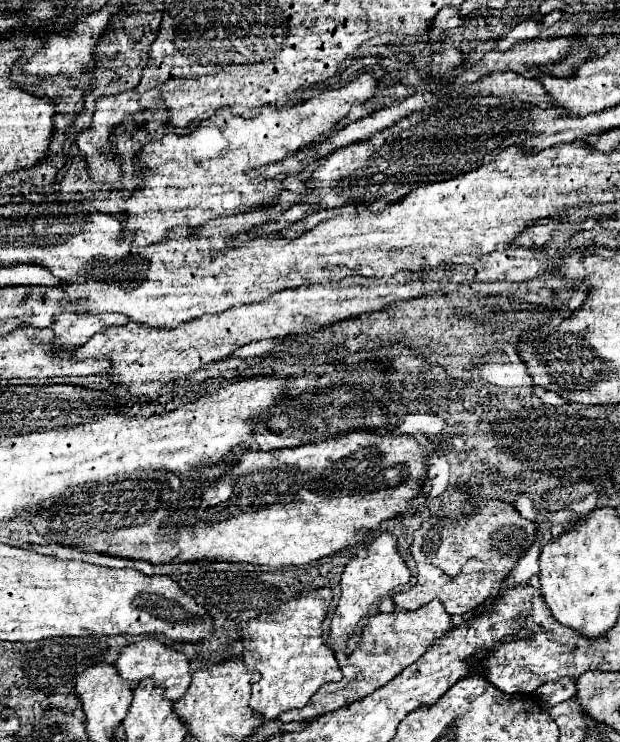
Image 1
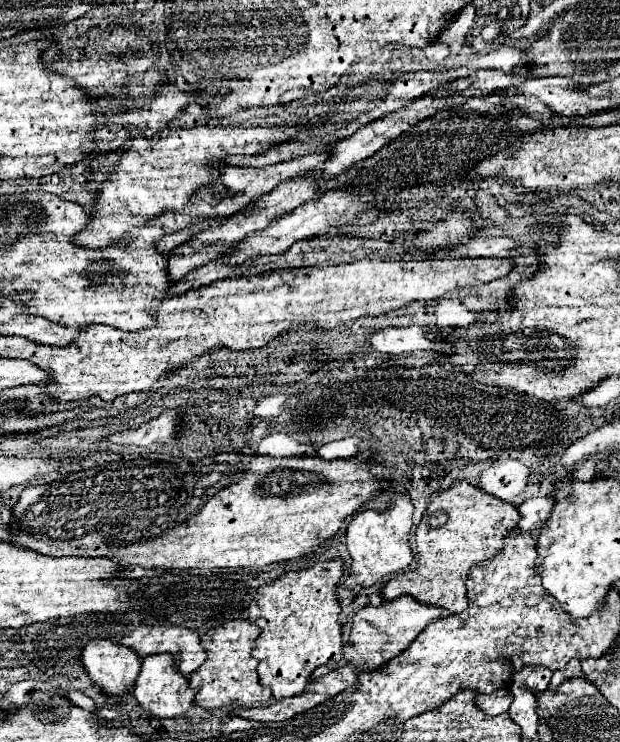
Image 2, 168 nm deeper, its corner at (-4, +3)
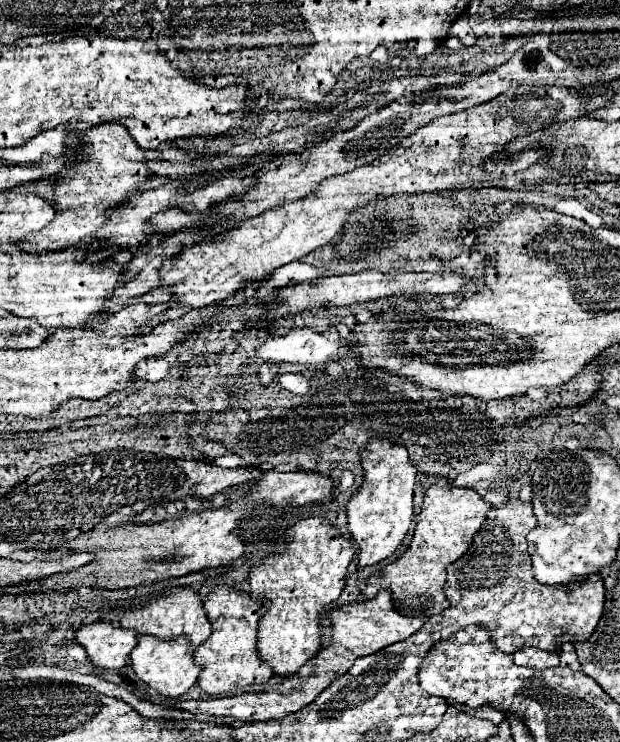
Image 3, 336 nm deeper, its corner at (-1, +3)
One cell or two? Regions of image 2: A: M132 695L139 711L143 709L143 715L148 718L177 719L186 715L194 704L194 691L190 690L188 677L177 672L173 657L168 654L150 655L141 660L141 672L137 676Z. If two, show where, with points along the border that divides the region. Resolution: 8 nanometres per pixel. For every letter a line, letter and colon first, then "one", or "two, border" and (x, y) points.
A: one

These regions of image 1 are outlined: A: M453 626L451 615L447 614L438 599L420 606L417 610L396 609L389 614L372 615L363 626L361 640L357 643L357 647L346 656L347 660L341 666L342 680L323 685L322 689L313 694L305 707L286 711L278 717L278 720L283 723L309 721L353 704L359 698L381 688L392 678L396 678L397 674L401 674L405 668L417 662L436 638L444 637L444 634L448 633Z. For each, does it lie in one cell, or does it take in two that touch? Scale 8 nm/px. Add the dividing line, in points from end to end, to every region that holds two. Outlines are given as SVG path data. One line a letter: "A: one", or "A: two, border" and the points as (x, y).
A: one

